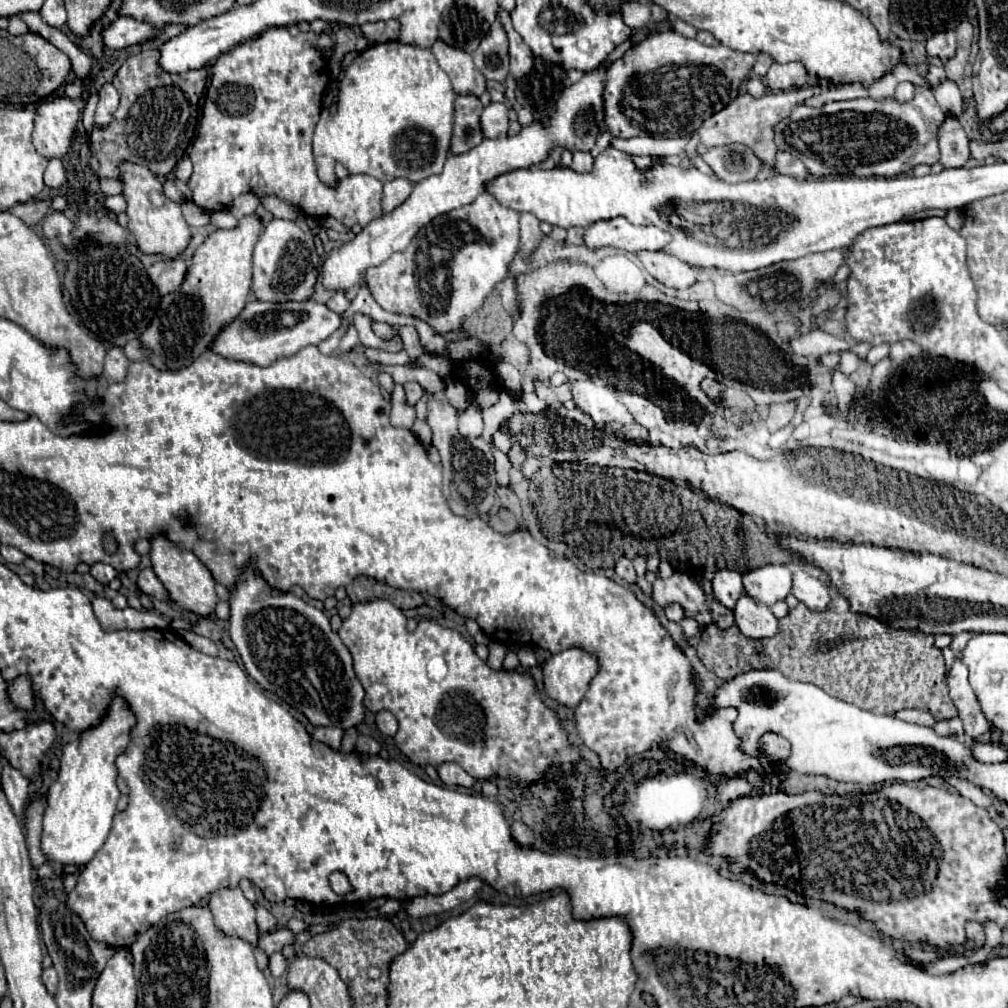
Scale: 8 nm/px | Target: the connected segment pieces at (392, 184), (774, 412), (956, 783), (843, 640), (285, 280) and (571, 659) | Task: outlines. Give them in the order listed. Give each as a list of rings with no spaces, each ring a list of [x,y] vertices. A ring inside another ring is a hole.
[[[398,177],[398,179],[384,183],[384,197],[382,197],[384,213],[390,213],[398,205],[402,205],[404,199],[412,193],[412,189],[414,189],[414,183],[406,181],[404,177]]]
[[[786,401],[786,403],[772,403],[768,407],[768,429],[770,431],[776,431],[776,429],[782,429],[790,423],[790,419],[794,417],[794,411],[796,411],[796,401]]]
[[[944,777],[944,781],[946,781],[950,787],[954,787],[958,793],[962,793],[964,797],[968,797],[970,801],[974,801],[978,807],[984,807],[984,809],[992,807],[992,797],[986,795],[986,793],[984,793],[982,789],[978,789],[976,785],[970,785],[968,781],[962,781],[962,779],[958,779],[958,777]]]
[[[834,597],[822,613],[798,603],[780,619],[778,635],[762,641],[744,637],[736,625],[718,629],[712,623],[702,629],[696,651],[704,667],[724,681],[750,669],[778,669],[792,681],[814,683],[826,693],[878,715],[892,715],[900,709],[928,711],[936,721],[958,715],[946,687],[944,657],[934,647],[934,637],[920,631],[898,631],[874,617],[854,613],[844,597]]]
[[[272,219],[260,235],[254,249],[254,281],[252,291],[260,301],[306,301],[318,281],[320,257],[316,253],[312,233],[300,229],[296,221]]]
[[[568,647],[552,655],[542,665],[544,687],[548,697],[568,707],[576,707],[588,691],[588,685],[598,673],[598,669],[598,657],[580,647]]]

